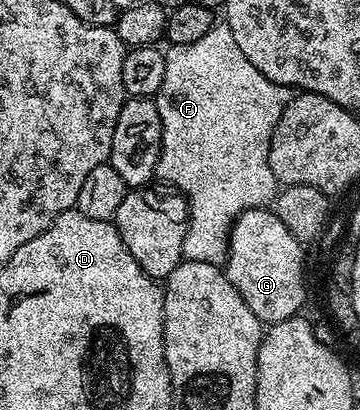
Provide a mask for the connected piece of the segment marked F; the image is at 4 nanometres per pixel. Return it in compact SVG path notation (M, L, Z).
M214 24L211 32L207 32L200 40L195 40L195 44L170 45L168 49L164 51L165 79L155 95L161 121L161 151L159 152L156 177L162 178L165 181L162 183L168 184L184 194L186 202L189 203L189 227L187 236L183 236L185 258L199 260L203 264L221 266L225 257L229 255L229 233L233 231L233 223L248 210L268 207L279 193L279 183L275 180L269 163L269 145L271 136L275 132L275 124L279 124L279 116L283 116L283 108L287 108L287 104L291 104L295 91L292 86L275 84L271 80L267 80L267 76L263 76L263 72L259 72L259 68L255 68L255 64L251 64L251 60L247 60L247 56L243 56L239 44L235 44L235 36L231 36L231 28L224 24Z

